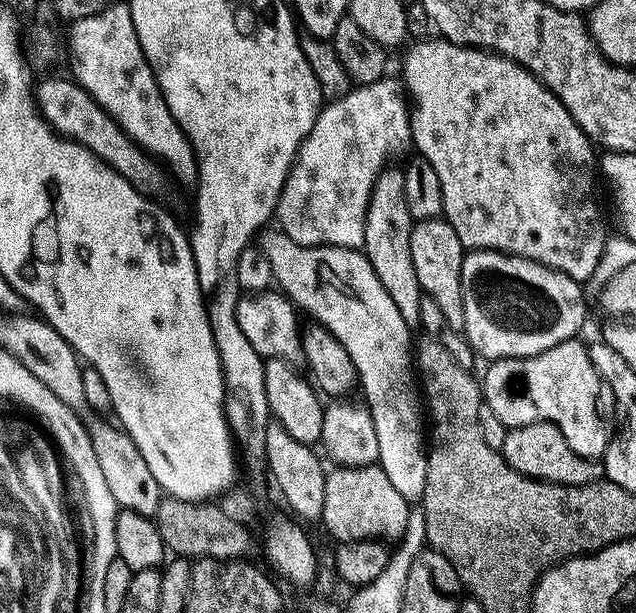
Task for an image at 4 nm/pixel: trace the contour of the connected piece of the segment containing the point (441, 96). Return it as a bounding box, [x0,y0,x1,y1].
[402,36,608,284]

